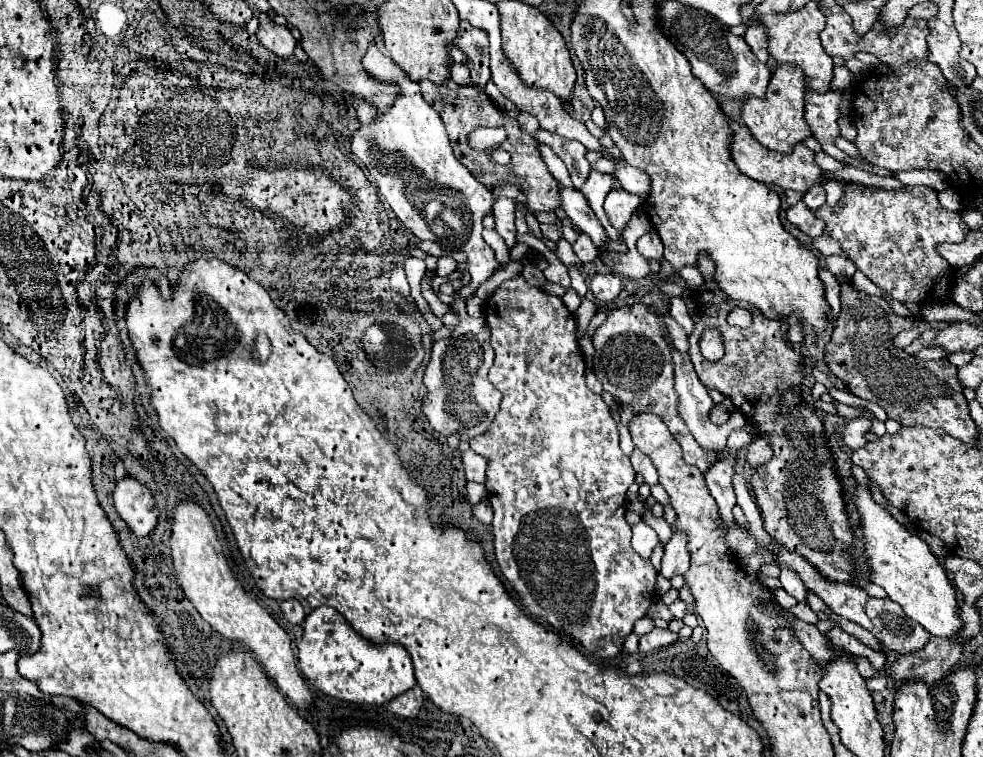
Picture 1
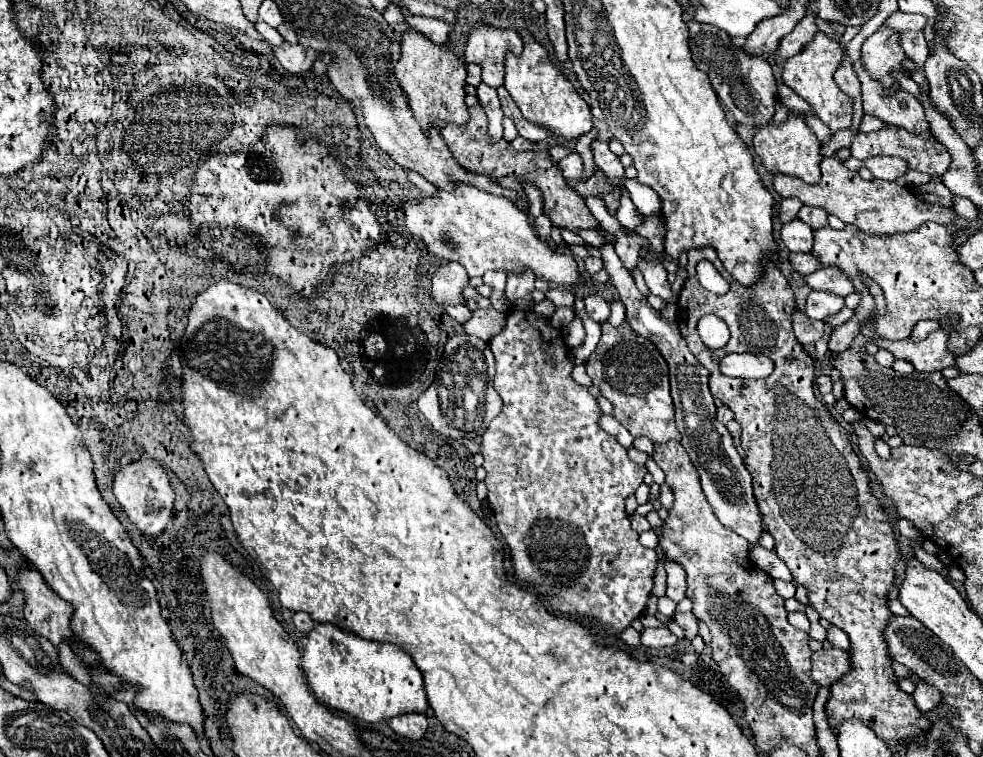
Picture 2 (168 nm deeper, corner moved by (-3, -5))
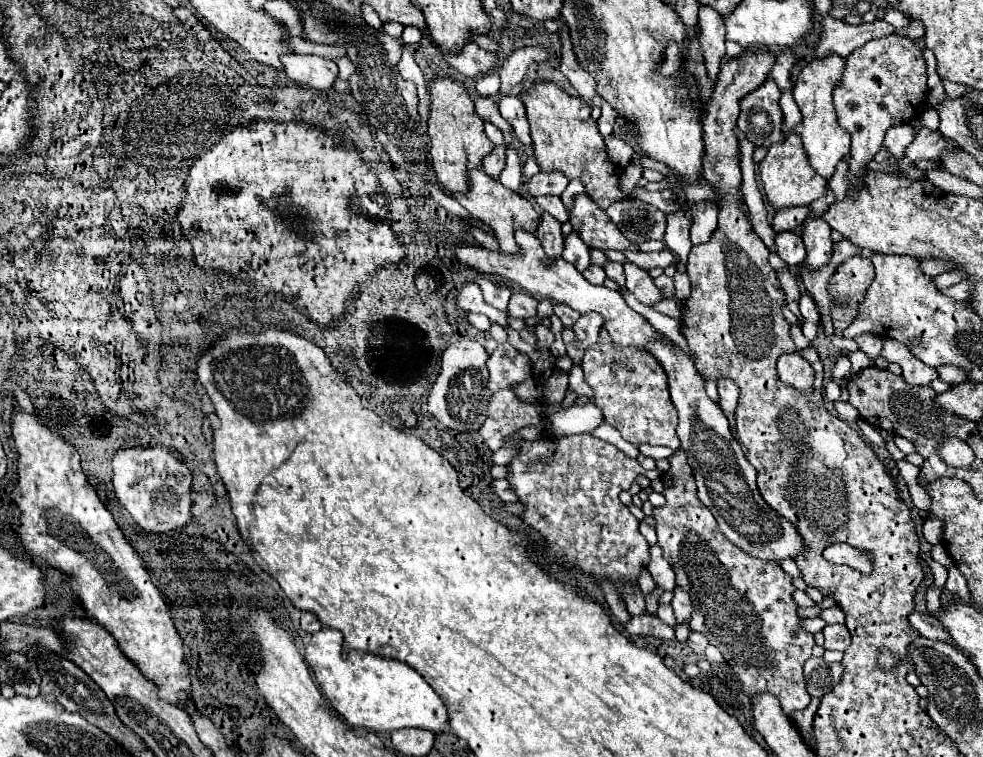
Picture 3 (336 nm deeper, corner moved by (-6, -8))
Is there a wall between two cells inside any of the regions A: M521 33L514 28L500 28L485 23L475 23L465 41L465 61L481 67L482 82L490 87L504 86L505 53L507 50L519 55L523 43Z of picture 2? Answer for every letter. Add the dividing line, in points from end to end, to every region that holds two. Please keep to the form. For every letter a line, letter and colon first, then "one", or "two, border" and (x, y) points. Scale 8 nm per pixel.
A: one

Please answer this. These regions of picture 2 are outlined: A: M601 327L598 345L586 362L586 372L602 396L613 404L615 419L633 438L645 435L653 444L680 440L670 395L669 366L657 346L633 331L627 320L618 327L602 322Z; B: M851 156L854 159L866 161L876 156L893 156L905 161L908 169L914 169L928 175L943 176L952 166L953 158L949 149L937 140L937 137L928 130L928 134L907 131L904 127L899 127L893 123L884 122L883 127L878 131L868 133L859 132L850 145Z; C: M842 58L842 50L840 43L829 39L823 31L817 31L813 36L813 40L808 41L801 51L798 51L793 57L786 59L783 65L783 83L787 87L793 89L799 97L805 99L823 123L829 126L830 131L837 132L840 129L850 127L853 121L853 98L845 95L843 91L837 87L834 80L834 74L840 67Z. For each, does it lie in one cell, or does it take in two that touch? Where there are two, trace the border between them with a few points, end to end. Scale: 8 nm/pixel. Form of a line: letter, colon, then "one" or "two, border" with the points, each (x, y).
A: one
B: one
C: one

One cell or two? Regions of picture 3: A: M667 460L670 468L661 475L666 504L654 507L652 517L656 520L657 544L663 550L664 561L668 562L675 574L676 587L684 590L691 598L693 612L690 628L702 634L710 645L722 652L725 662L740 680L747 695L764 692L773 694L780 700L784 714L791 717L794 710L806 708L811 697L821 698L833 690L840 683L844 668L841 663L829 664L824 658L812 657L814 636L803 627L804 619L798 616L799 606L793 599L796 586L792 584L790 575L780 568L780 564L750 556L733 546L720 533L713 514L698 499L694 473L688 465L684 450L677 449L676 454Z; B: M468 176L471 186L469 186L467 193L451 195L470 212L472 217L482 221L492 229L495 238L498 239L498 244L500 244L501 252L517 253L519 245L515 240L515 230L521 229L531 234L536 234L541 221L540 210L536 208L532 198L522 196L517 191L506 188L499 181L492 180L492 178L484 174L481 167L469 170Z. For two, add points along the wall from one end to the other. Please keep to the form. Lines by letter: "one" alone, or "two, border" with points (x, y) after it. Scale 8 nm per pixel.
A: two, border (811, 657), (802, 667), (806, 691), (810, 697)
B: one

